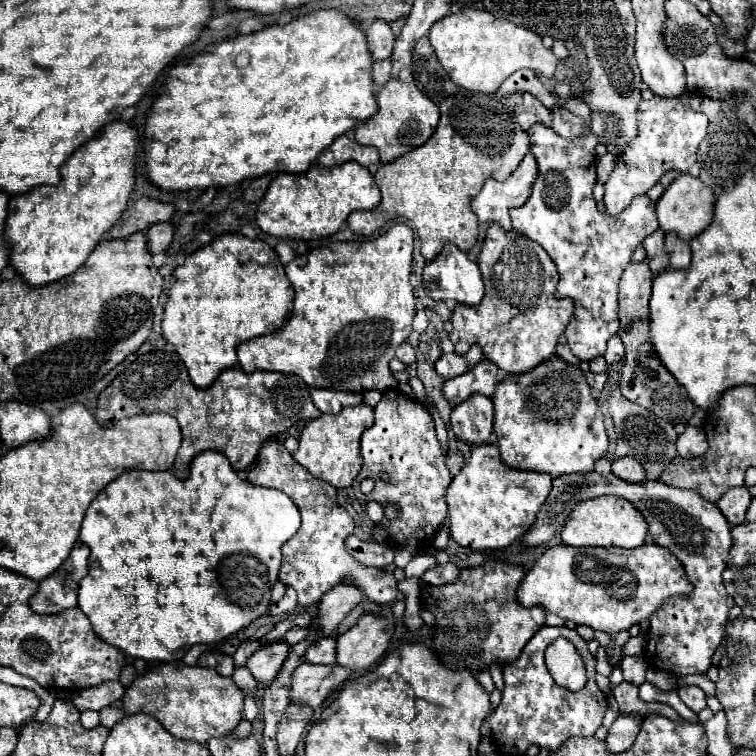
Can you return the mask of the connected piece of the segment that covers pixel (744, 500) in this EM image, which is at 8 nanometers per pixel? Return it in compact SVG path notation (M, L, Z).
M732 486L718 502L716 506L720 508L720 512L724 514L724 518L734 526L734 524L742 524L746 518L746 510L750 506L750 492L746 486Z

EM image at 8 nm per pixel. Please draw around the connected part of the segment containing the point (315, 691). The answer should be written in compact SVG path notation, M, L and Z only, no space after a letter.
M304 662L292 674L290 702L316 710L348 678L350 670L338 666L312 666Z

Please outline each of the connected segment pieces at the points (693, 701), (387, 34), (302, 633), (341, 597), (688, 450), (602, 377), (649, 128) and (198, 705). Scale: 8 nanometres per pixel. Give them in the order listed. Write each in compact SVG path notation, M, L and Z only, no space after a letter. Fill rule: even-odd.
M682 686L678 688L677 693L682 698L682 702L686 702L688 708L692 708L694 712L700 712L702 708L706 708L706 694L702 688Z
M376 20L368 30L368 44L372 48L372 58L374 60L384 60L384 58L390 58L392 54L392 48L394 48L394 42L396 42L396 36L392 34L392 28L388 22L384 20Z
M292 626L292 628L286 632L284 640L286 640L288 644L296 644L296 642L300 642L300 640L306 640L308 636L310 636L310 628L296 628L296 626Z
M336 586L336 590L324 594L324 598L318 604L318 616L314 618L320 626L320 634L324 638L336 636L340 622L360 602L362 602L362 594L354 586Z
M688 426L684 434L680 434L678 442L676 442L678 454L682 458L690 458L690 456L702 456L708 450L708 440L706 434L696 428L696 426Z
M586 372L584 376L586 376L586 382L590 384L590 388L592 388L594 392L600 392L600 390L604 388L604 384L606 384L606 378L608 378L608 376L604 374L604 372L602 372L602 374L594 374L594 372Z
M654 96L652 100L642 102L638 112L638 136L634 138L632 146L628 146L628 150L618 156L616 168L604 184L606 214L620 214L636 196L646 194L664 172L678 170L682 174L698 176L696 152L698 144L706 136L706 128L708 118L702 112L694 112L692 108L682 106L676 98Z
M158 664L152 666L152 676L142 674L132 680L122 696L122 708L126 714L154 716L174 738L206 744L210 738L230 734L236 728L242 720L244 694L232 678L224 678L212 668Z

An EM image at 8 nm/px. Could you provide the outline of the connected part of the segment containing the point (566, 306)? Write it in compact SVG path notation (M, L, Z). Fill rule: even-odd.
M490 224L488 232L486 232L486 238L482 242L482 250L480 250L480 256L478 256L478 266L480 266L480 272L484 276L484 284L486 284L486 294L482 298L482 302L478 306L456 306L454 312L452 312L452 326L454 330L450 332L450 340L454 342L456 346L456 354L466 354L466 350L472 346L472 344L478 344L482 350L484 350L484 356L488 360L492 360L498 368L510 372L510 374L522 374L522 372L528 372L532 370L534 366L538 366L540 362L544 362L546 358L550 358L554 354L554 348L558 344L558 338L560 334L564 332L566 324L570 322L570 316L574 312L574 302L568 300L568 298L554 298L554 292L556 292L556 284L558 284L558 270L554 266L554 262L548 258L548 256L512 256L512 232L504 232L500 230L500 226L496 224Z

